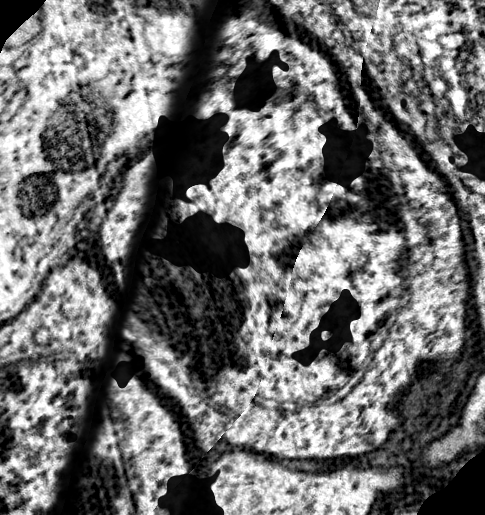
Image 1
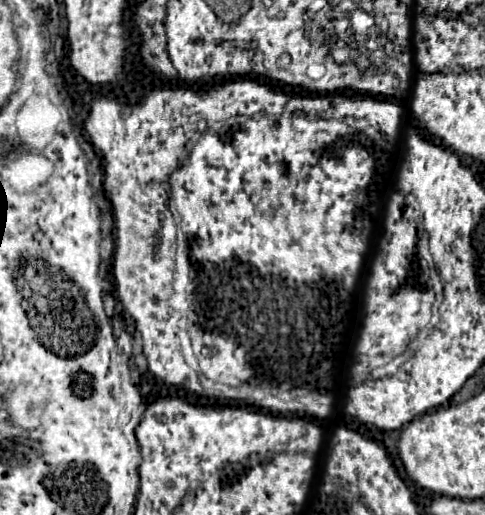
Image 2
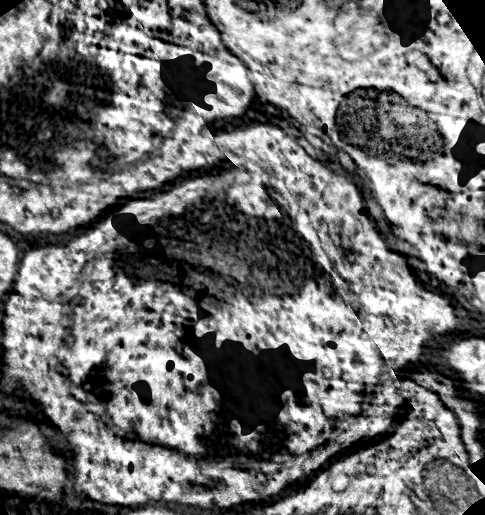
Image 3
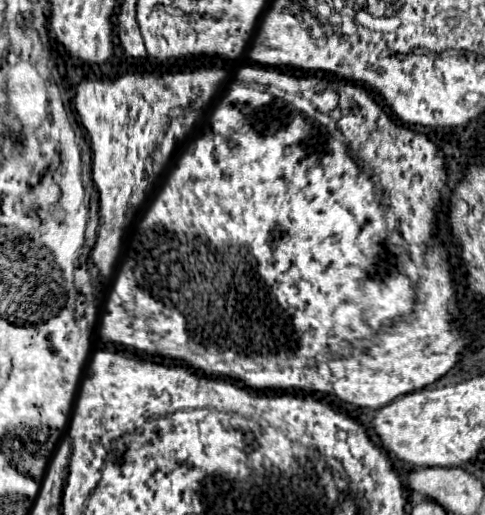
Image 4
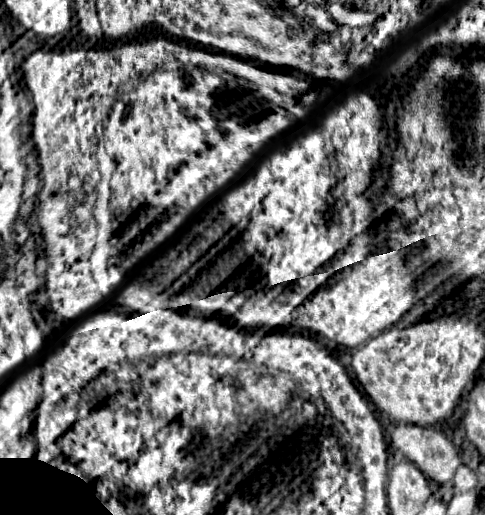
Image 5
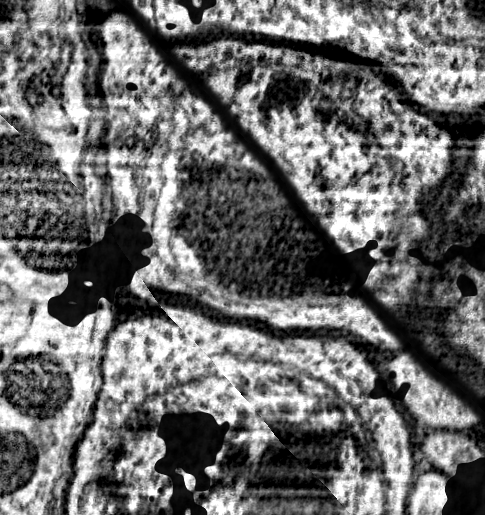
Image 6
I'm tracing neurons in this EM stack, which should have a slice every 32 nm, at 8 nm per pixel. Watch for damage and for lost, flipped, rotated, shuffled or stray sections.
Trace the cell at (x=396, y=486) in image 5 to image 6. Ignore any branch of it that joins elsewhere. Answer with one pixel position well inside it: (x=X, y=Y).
(x=432, y=497)

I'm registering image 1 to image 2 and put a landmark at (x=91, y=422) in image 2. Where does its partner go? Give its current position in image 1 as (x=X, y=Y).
(x=19, y=229)

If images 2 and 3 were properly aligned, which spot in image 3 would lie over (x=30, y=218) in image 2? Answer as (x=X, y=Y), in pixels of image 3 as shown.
(x=445, y=185)

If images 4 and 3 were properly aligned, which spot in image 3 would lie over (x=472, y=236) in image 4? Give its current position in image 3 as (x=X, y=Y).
(x=42, y=452)

